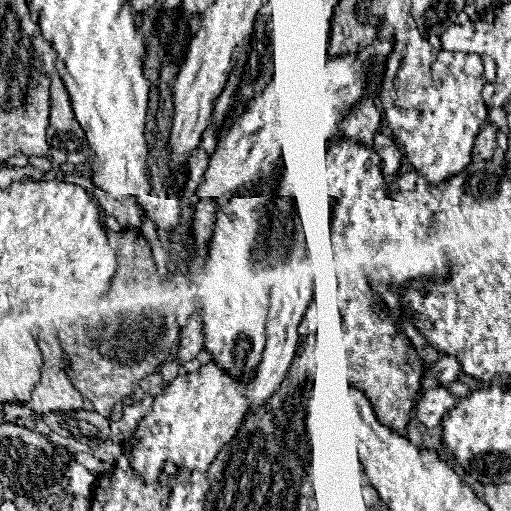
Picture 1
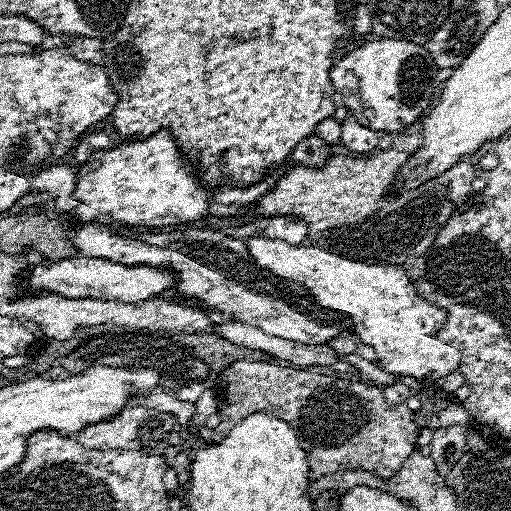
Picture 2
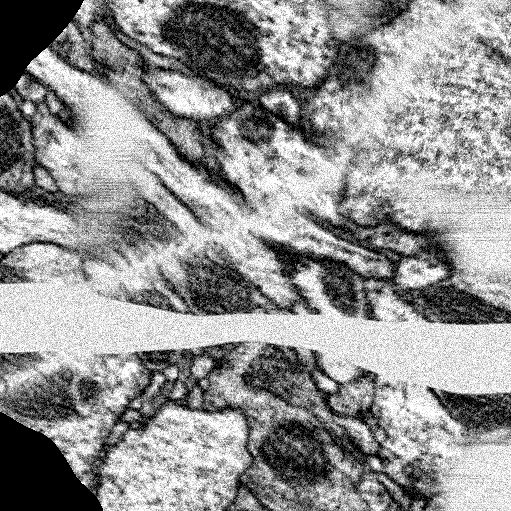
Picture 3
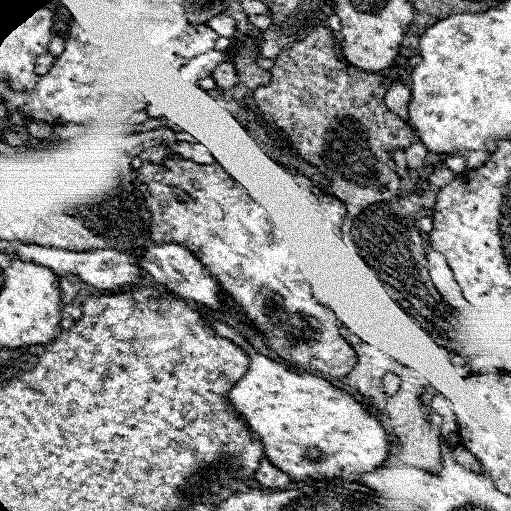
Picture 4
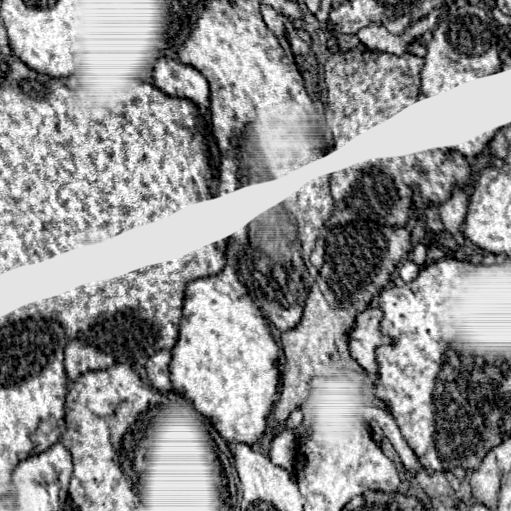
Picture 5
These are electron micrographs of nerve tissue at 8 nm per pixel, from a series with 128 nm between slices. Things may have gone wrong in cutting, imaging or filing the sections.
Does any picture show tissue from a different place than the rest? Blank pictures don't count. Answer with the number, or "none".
none

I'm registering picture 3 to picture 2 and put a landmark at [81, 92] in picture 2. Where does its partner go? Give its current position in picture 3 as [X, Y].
[308, 49]

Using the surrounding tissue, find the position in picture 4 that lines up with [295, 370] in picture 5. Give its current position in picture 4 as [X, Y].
[386, 388]

